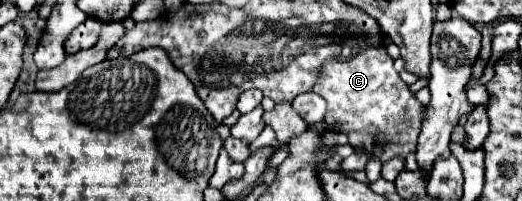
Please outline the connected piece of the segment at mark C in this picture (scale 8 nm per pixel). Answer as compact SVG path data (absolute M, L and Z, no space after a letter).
M384 44L364 46L348 60L326 60L312 92L328 102L324 116L328 130L346 134L354 152L380 158L382 162L416 154L416 140L428 106L402 82Z

